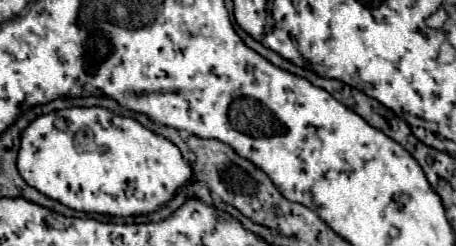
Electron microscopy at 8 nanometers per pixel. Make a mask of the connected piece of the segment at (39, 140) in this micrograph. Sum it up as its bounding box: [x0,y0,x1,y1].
[18,107,194,217]

